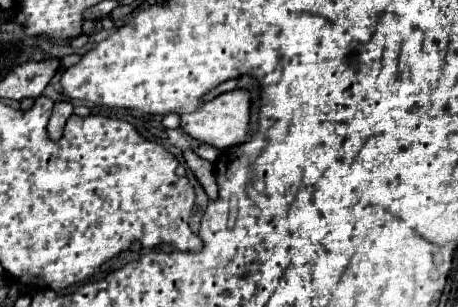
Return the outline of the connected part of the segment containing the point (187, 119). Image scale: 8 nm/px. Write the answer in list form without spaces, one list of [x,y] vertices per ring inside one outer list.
[[[231,90],[231,92],[217,96],[215,100],[207,102],[207,104],[199,106],[191,114],[181,114],[181,128],[191,138],[211,144],[219,150],[227,150],[231,146],[241,144],[247,138],[247,130],[249,130],[249,92]]]

